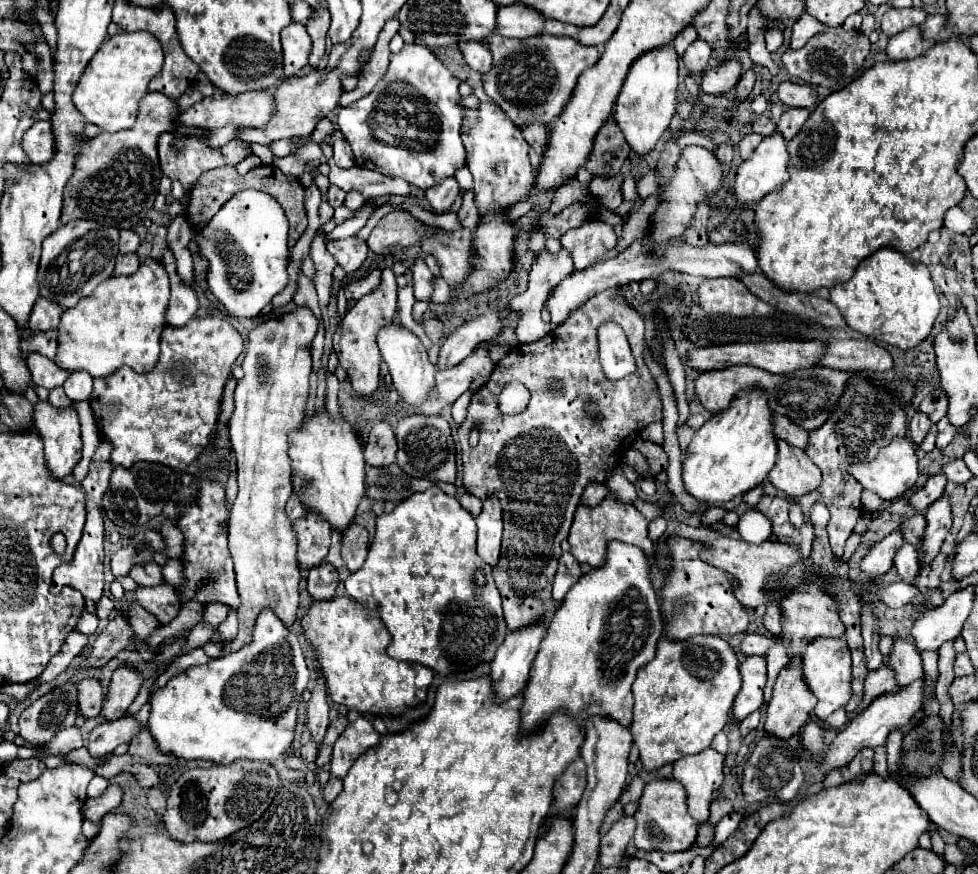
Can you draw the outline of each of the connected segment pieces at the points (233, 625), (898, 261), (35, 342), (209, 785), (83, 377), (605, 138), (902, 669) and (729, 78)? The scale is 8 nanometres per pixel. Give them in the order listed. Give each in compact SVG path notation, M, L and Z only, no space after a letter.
M231 608L227 620L219 624L219 632L221 632L223 642L231 642L235 638L235 634L237 634L237 610L235 608Z
M881 248L865 258L851 280L829 290L829 300L853 330L901 350L913 348L927 338L939 314L939 298L927 266L911 262L895 248Z
M49 330L49 332L39 332L39 334L33 334L27 342L21 344L21 350L23 350L23 356L29 354L31 350L39 350L39 354L47 356L47 358L55 358L57 354L57 330Z
M239 760L231 766L189 768L175 780L169 792L163 824L173 840L217 842L261 818L273 802L277 788L277 770L267 762Z
M85 370L71 372L69 378L65 380L63 388L65 388L65 394L67 394L73 402L89 400L89 398L91 398L91 388L93 388L93 376L87 374Z
M613 118L605 120L601 130L597 132L595 142L593 142L593 152L595 154L611 154L619 160L629 158L629 144L627 144L621 128L617 126L617 122L613 122Z
M895 638L895 646L893 646L887 662L895 670L899 686L903 686L907 682L913 682L915 678L923 678L921 656L915 650L915 646L911 642L907 642L907 640Z
M731 58L731 62L725 62L725 64L719 64L717 68L705 70L701 88L707 94L723 94L741 78L741 74L743 74L741 64L737 62L737 58Z

